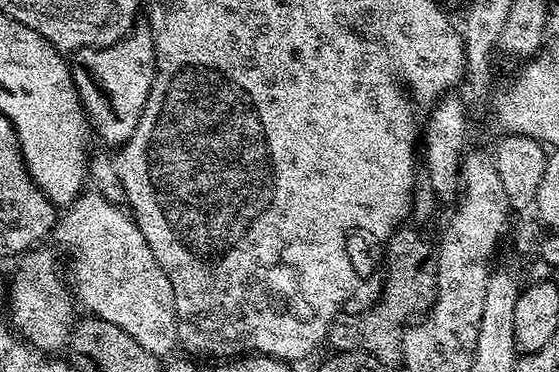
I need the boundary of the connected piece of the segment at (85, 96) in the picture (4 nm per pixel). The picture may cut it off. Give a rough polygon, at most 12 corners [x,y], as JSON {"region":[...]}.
{"region":[[149,24],[68,64],[91,130],[125,145],[155,81]]}

